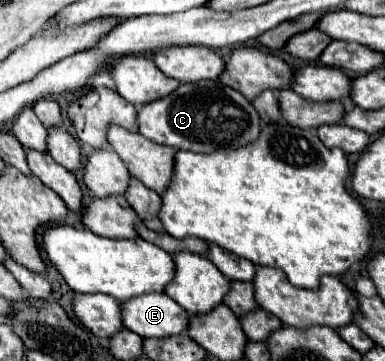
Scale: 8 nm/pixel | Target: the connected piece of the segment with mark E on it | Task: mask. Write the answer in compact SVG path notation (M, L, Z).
M142 294L132 302L120 304L124 328L142 338L164 338L182 334L188 328L188 312L166 294Z

